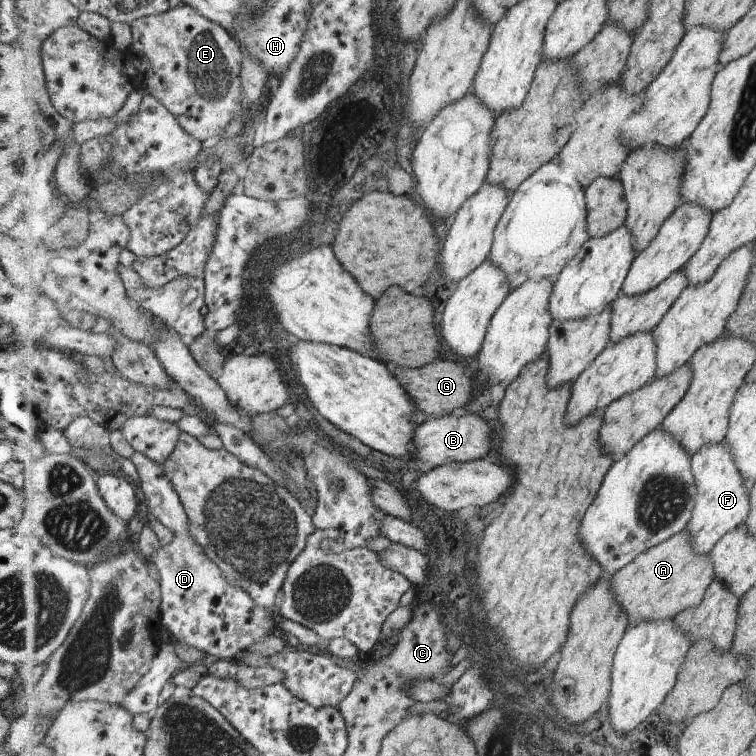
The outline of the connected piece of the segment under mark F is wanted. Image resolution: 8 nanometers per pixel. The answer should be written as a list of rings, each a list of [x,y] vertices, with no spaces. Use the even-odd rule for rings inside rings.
[[[726,440],[703,448],[693,457],[692,472],[699,492],[697,492],[697,504],[696,509],[693,510],[692,521],[685,529],[689,530],[689,534],[693,534],[695,550],[699,554],[710,554],[721,538],[748,520],[749,514],[752,513],[752,485],[748,484],[740,474]]]

